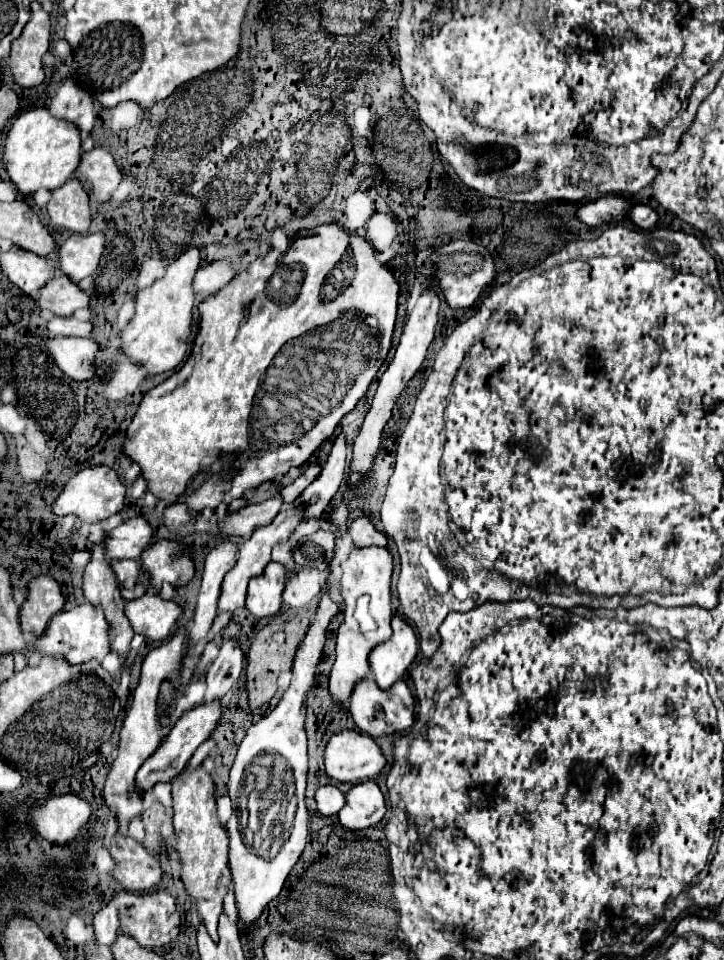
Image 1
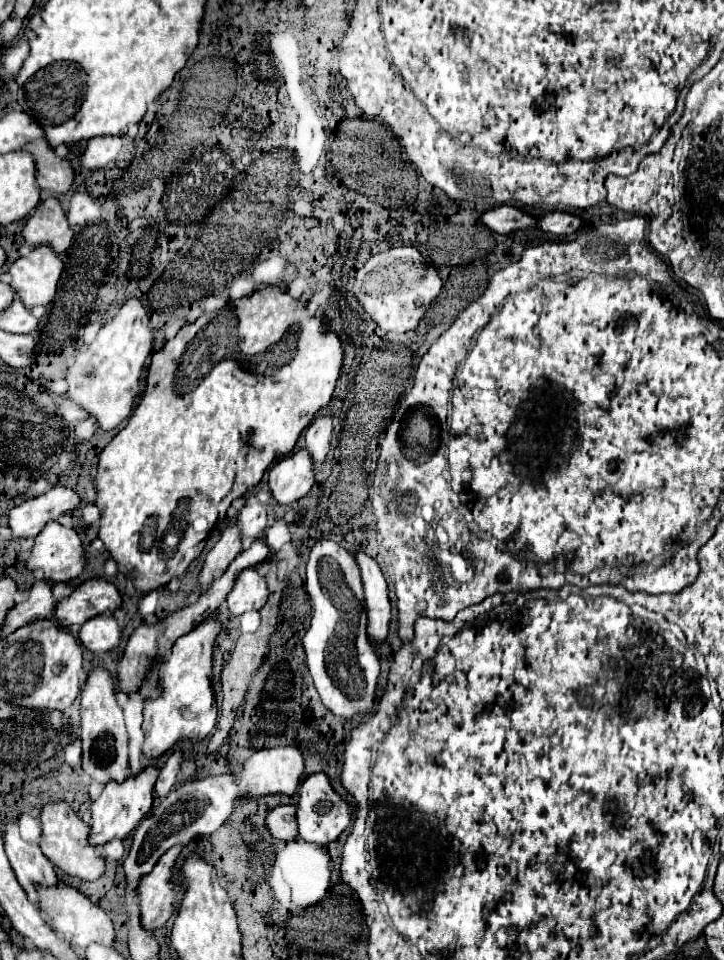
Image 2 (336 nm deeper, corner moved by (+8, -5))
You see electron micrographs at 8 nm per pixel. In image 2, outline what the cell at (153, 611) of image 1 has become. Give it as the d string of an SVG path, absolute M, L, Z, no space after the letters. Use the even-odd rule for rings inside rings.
M93 617L91 621L83 623L79 629L79 641L91 649L93 653L97 651L111 651L119 645L121 641L121 627L115 617Z

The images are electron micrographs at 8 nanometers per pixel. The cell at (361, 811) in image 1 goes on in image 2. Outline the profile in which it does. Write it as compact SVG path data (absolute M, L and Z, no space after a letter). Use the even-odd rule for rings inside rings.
M325 773L309 775L299 787L297 799L297 823L299 823L299 837L311 843L331 843L335 841L355 819L355 809L349 801L345 801L331 785Z

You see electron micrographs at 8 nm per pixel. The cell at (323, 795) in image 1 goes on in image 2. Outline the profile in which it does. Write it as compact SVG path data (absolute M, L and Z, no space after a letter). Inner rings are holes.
M279 805L267 815L267 827L273 837L281 841L291 841L299 835L295 823L295 805Z

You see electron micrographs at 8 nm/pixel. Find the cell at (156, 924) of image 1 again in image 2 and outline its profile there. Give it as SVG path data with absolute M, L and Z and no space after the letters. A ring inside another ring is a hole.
M171 847L153 867L149 875L145 875L137 889L135 897L141 911L141 927L147 931L161 929L173 915L177 893L173 885L169 885L171 871L175 867L175 861L181 853L181 847Z

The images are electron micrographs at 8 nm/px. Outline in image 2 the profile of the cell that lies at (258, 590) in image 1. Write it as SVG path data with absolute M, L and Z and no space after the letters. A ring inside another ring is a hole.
M247 567L237 575L233 591L227 595L227 607L233 615L243 615L253 609L261 609L267 603L269 591L265 577L255 569Z

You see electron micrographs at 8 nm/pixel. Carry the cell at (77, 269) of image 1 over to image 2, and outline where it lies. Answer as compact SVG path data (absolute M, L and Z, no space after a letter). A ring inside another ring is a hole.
M39 245L27 257L17 259L9 273L11 287L31 309L35 305L47 305L53 301L63 275L63 261L59 255L55 255L55 251L51 251L51 247Z

